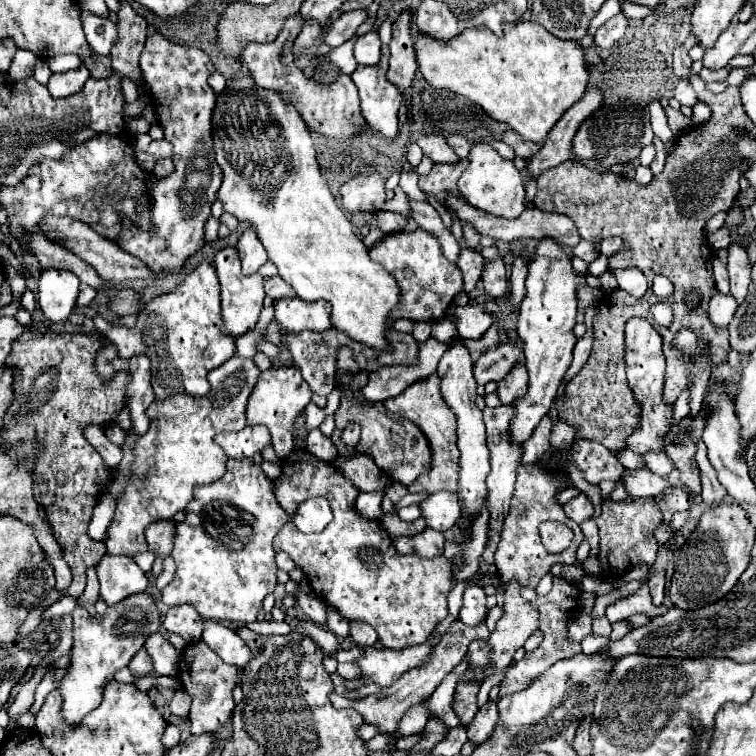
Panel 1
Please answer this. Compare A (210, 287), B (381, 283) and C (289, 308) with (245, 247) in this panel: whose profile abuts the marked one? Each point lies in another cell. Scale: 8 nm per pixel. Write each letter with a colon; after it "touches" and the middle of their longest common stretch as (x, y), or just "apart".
A: apart
B: touches (260, 241)
C: apart

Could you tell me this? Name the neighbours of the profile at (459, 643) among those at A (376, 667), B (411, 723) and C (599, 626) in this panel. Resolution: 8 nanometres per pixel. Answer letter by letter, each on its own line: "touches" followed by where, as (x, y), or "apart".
A: touches (410, 669)
B: touches (404, 713)
C: apart

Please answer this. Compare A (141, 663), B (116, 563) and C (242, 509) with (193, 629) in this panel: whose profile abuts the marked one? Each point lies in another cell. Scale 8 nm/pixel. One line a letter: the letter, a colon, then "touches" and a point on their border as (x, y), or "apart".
A: apart
B: apart
C: touches (190, 605)

